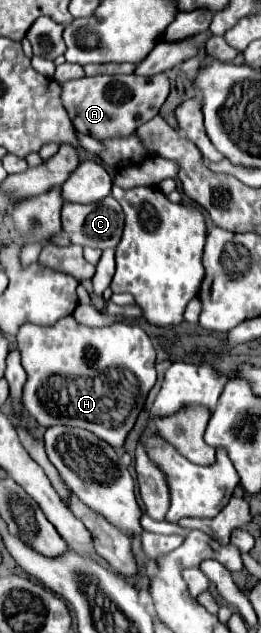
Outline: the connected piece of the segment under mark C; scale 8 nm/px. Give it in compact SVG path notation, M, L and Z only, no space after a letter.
M109 195L99 203L77 205L63 203L61 209L63 231L69 235L73 245L93 247L93 249L109 249L117 247L123 231L123 209Z

